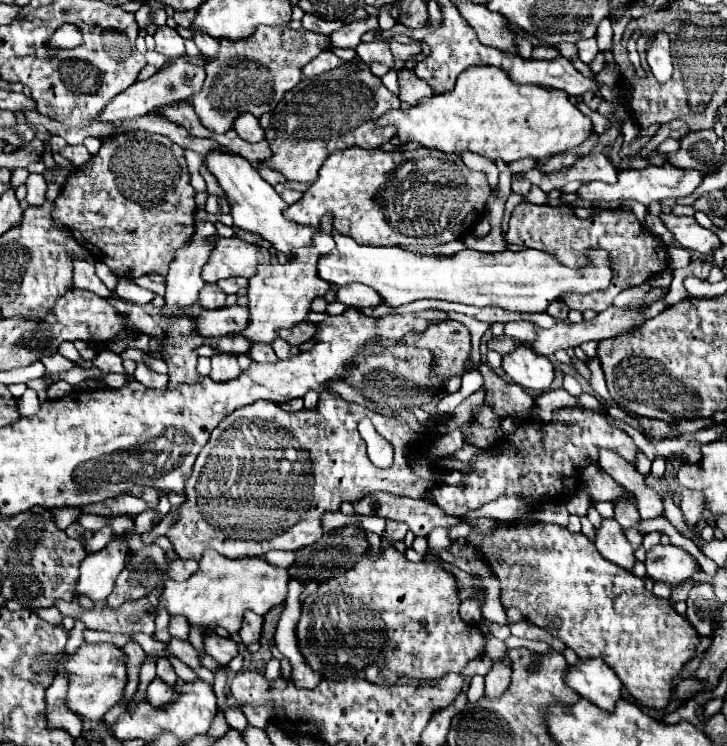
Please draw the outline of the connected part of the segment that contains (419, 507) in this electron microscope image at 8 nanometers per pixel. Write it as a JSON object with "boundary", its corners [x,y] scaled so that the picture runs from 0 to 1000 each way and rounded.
{"boundary":[[[528,658],[517,661],[514,669],[501,666],[498,672],[487,674],[487,682],[495,690],[517,688],[531,696],[536,693],[545,698],[556,698],[556,701],[561,701],[561,706],[569,717],[580,717],[580,720],[586,720],[600,706],[622,706],[622,704],[638,698],[638,693],[613,690],[597,674],[589,674],[583,669],[580,672],[556,669],[556,666],[547,666],[539,661],[528,661]]]}

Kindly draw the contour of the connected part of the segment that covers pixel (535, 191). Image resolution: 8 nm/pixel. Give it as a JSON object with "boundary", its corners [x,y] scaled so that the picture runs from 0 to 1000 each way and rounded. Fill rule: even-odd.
{"boundary":[[[732,248],[728,259],[721,265],[721,269],[737,275],[751,275],[754,272],[754,264],[740,249]]]}

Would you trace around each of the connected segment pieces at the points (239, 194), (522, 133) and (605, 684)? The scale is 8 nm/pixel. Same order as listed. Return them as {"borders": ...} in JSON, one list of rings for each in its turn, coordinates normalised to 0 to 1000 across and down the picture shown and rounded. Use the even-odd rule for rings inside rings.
{"borders":[[[[292,200],[292,202],[286,202],[286,208],[281,208],[281,221],[297,237],[300,248],[308,253],[325,304],[355,312],[360,320],[371,323],[374,331],[380,336],[391,339],[393,345],[404,345],[402,342],[404,334],[421,331],[429,326],[432,307],[402,299],[388,288],[388,283],[393,280],[393,272],[377,256],[377,251],[358,237],[358,232],[352,229],[352,224],[344,216],[338,216],[336,210],[319,208],[319,205],[308,205],[303,200]]],[[[652,87],[649,92],[641,92],[633,103],[630,111],[622,122],[583,130],[578,133],[575,141],[567,141],[561,149],[547,146],[547,149],[534,149],[517,162],[517,168],[542,168],[545,170],[545,184],[550,192],[572,189],[589,200],[602,200],[611,205],[624,205],[635,208],[641,202],[663,208],[674,216],[691,213],[693,218],[718,213],[718,210],[735,210],[735,213],[748,213],[773,202],[784,202],[795,197],[814,176],[814,165],[806,154],[801,154],[784,135],[779,122],[751,122],[740,114],[713,114],[704,111],[691,92],[680,90],[663,90]]],[[[798,883],[792,891],[784,891],[779,916],[803,937],[823,945],[831,953],[845,953],[847,942],[856,934],[856,916],[828,883]]]]}

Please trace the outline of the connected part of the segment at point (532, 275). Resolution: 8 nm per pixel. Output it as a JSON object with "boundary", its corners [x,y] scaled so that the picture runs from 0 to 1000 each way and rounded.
{"boundary":[[[462,315],[462,339],[443,342],[437,350],[437,369],[459,382],[501,379],[512,385],[528,409],[547,412],[556,406],[569,406],[575,401],[611,401],[641,409],[680,409],[713,420],[746,420],[751,409],[770,401],[779,390],[812,393],[820,387],[834,387],[842,374],[834,339],[828,334],[812,336],[812,358],[784,361],[757,345],[754,339],[724,334],[715,339],[663,339],[638,334],[624,342],[580,342],[553,331],[517,331],[492,328],[476,315]]]}

